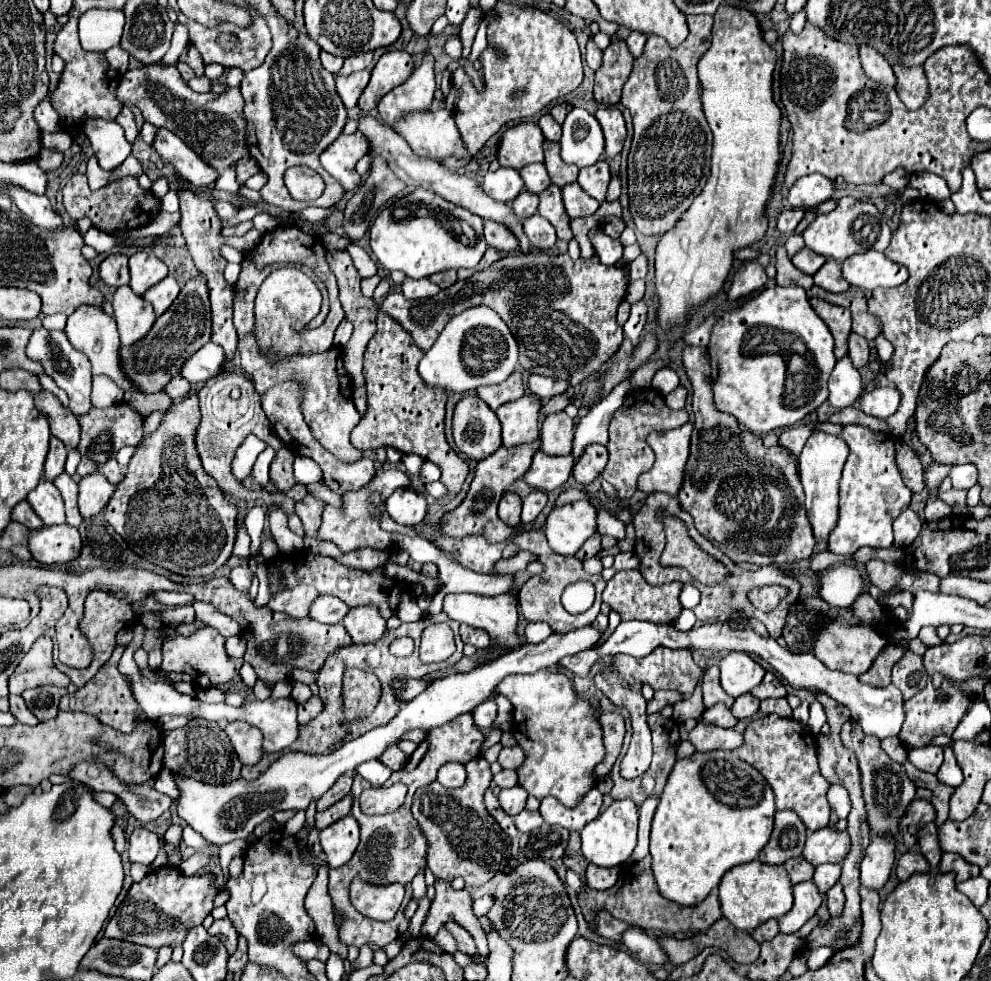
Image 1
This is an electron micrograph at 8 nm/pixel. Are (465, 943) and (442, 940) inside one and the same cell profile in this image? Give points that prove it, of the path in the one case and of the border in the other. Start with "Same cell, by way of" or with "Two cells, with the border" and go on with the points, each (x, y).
Two cells, with the border (444, 926), (449, 931), (449, 934), (453, 937), (453, 940), (455, 940), (457, 950)

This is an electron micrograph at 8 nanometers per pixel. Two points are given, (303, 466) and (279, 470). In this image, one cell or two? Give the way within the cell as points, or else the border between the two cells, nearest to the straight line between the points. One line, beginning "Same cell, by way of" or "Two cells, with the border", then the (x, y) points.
Two cells, with the border (297, 455), (293, 463), (293, 471), (295, 479), (297, 480), (297, 484)

